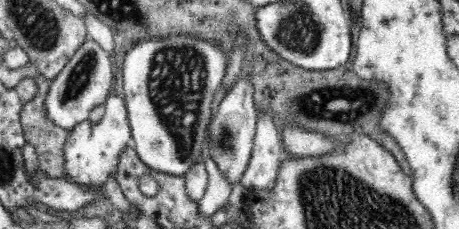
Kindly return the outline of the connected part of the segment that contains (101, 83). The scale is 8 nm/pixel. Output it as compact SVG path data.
M87 38L60 70L60 74L49 83L45 96L45 113L57 126L72 129L76 124L89 119L89 114L95 107L106 103L111 82L113 82L113 68L109 53L97 42Z

